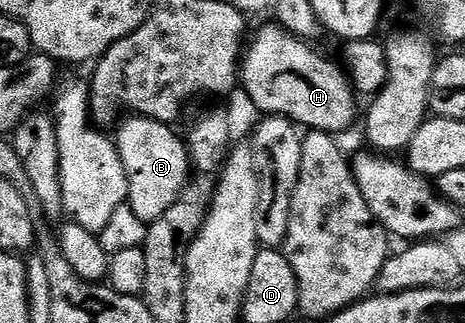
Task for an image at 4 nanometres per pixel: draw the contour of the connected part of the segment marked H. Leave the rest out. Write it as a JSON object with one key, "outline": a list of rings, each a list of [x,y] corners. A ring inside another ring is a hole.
{"outline":[[[269,22],[269,24],[263,25],[256,33],[255,31],[252,33],[250,37],[248,46],[244,51],[244,56],[241,60],[240,65],[240,81],[241,86],[244,86],[252,104],[259,110],[263,111],[264,115],[274,116],[274,117],[285,117],[290,119],[296,125],[303,127],[307,130],[319,130],[325,131],[329,134],[334,134],[336,136],[342,135],[342,130],[347,130],[351,125],[355,122],[355,117],[360,117],[361,114],[361,106],[359,110],[359,106],[355,103],[355,98],[357,99],[356,91],[353,89],[352,83],[349,81],[348,75],[344,73],[342,69],[338,70],[334,64],[327,60],[325,57],[321,56],[319,53],[315,52],[313,49],[309,48],[310,46],[302,37],[298,35],[293,35],[289,31],[287,31],[281,24],[276,22]]]}

